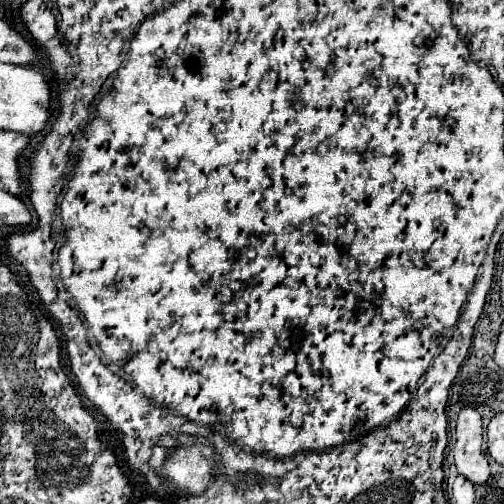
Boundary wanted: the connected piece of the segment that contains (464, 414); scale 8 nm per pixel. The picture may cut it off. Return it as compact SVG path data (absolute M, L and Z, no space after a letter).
M463 408L457 418L457 442L453 448L455 466L461 476L473 484L489 480L491 470L483 454L483 422L481 414L473 408Z

